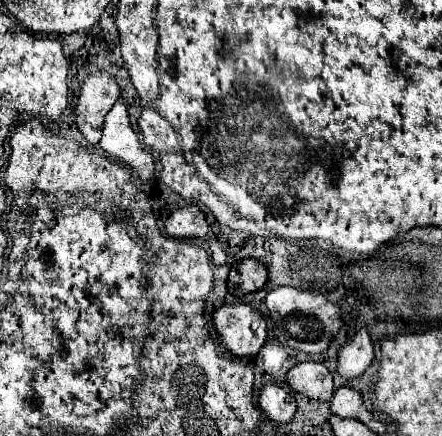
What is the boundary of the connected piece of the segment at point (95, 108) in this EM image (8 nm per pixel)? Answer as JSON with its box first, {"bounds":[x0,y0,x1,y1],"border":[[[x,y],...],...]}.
{"bounds":[75,70,119,144],"border":[[[95,70],[83,82],[79,102],[75,106],[75,122],[89,144],[101,140],[101,128],[107,112],[119,98],[117,78],[105,70]]]}

